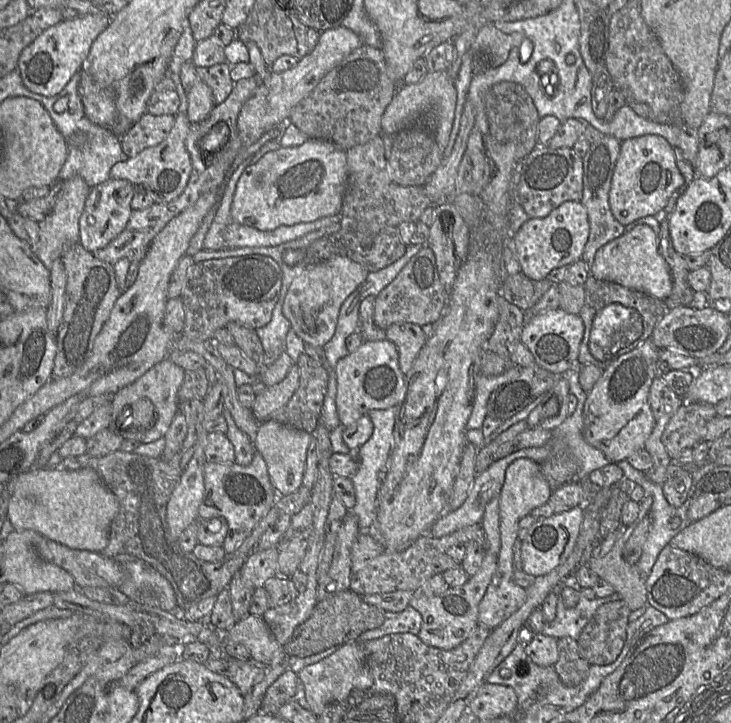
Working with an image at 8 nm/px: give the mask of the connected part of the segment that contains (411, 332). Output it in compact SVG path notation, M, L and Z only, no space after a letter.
M397 323L386 329L386 337L398 349L398 364L405 375L424 346L427 336L421 326L413 323Z

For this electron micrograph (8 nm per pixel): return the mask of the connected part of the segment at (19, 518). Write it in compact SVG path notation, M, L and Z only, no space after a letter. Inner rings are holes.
M31 468L12 476L5 486L11 494L7 517L15 531L33 530L50 540L77 550L99 553L107 546L110 525L118 513L119 505L116 496L94 469Z

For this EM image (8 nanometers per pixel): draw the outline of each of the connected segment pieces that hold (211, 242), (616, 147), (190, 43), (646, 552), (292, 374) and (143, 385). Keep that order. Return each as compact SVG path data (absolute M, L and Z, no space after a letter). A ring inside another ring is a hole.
M273 140L266 143L253 156L246 159L237 168L233 176L230 177L224 189L224 192L221 194L219 198L219 203L217 205L217 211L215 217L211 223L209 230L205 235L205 239L203 242L203 250L219 251L223 249L234 249L234 248L244 248L244 247L275 247L283 243L301 238L310 232L314 232L324 227L340 222L341 216L340 214L338 214L338 215L323 217L313 222L300 223L293 226L280 226L272 231L260 231L252 227L247 227L237 224L236 222L233 221L231 216L231 205L232 205L236 185L238 183L241 174L248 166L255 164L262 156L264 156L270 151L277 150L279 148L280 148L280 144L278 143L278 140Z
M602 135L599 140L590 144L590 148L583 159L583 193L580 200L588 213L589 237L585 244L581 260L590 267L594 263L597 250L606 243L625 233L625 226L613 216L609 206L609 191L615 164L619 155L621 142L611 135Z
M188 20L183 21L183 33L175 46L173 56L168 65L168 76L170 76L175 85L180 98L179 112L187 114L188 101L185 90L180 78L181 66L184 62L192 61L193 53L197 42L193 37Z
M626 460L618 462L618 465L624 473L626 483L640 485L644 489L645 495L652 497L652 506L647 515L650 518L650 527L642 554L636 563L640 574L647 578L662 549L676 534L691 523L687 517L688 503L686 500L678 508L672 507L663 495L662 485L650 481L645 473L633 468ZM673 516L677 516L681 520L677 529L670 528L670 520Z
M294 364L280 383L266 386L255 396L252 414L256 421L262 423L270 420L270 416L289 401L298 386L299 371L297 365Z
M167 357L162 361L154 365L151 369L145 372L141 377L136 381L129 384L128 386L120 389L117 393L114 394L112 400L112 415L109 426L109 430L114 432L117 435L122 436L123 438L129 441L138 441L139 443L150 443L154 442L157 439L164 437L167 432L174 416L179 410L178 402L178 390L183 382L185 375L185 370L173 363ZM147 398L149 399L155 408L155 420L154 423L145 429L141 430L131 430L123 431L121 428L124 428L124 423L119 425L119 415L123 411L125 406L129 406L133 402Z

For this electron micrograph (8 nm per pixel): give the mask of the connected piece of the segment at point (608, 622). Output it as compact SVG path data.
M621 599L605 603L595 611L577 640L580 655L589 664L608 665L617 659L625 644L630 612Z

